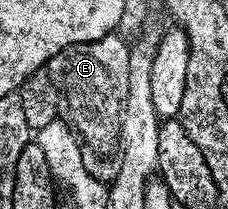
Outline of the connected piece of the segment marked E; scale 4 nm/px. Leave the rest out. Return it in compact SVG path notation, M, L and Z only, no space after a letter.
M110 33L90 43L65 47L46 65L57 92L59 119L71 127L82 146L88 174L103 182L112 182L119 172L124 101L128 96L131 47L117 33Z

